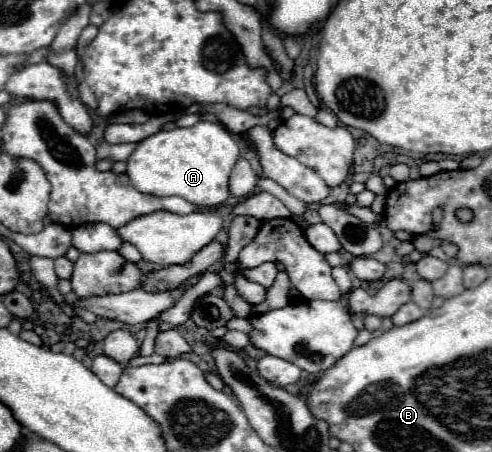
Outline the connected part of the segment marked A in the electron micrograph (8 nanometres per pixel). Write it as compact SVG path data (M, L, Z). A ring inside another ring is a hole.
M201 120L191 128L161 130L139 142L133 154L127 158L127 176L143 194L181 196L195 206L209 208L229 198L227 180L239 156L239 142L227 128Z

